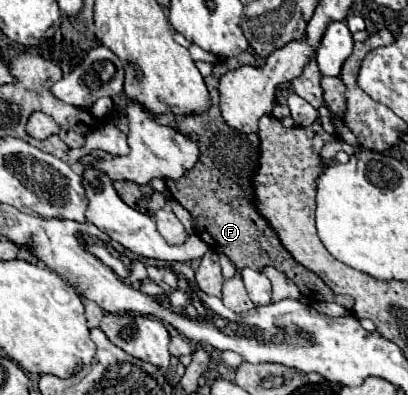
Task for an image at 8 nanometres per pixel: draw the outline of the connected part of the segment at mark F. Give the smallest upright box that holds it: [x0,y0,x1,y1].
[158,62,338,302]

